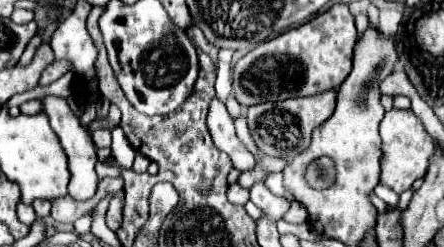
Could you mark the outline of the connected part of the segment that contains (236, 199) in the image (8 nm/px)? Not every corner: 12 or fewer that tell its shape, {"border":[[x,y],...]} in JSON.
{"border":[[231,184],[227,196],[233,204],[247,204],[249,190]]}

